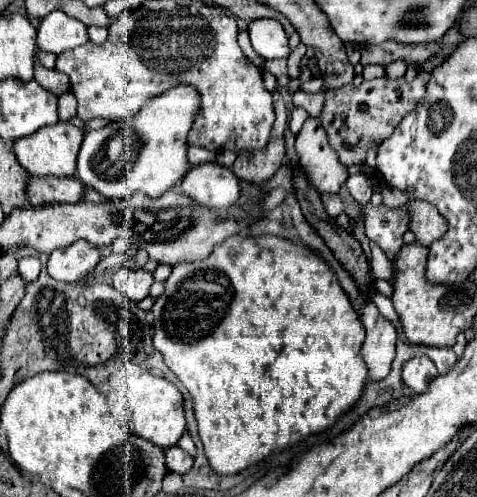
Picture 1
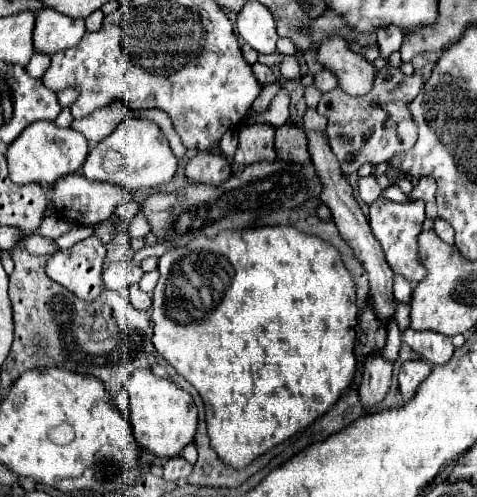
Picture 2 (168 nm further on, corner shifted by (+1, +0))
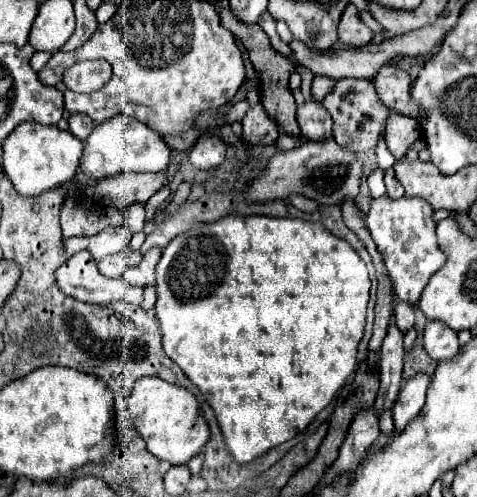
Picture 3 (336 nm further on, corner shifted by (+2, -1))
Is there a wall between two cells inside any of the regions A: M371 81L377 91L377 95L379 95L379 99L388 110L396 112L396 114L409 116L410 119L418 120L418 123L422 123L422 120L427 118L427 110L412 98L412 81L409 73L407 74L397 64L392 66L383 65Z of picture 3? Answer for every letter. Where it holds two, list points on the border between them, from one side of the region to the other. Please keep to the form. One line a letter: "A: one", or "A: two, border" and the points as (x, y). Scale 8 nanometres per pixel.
A: one

